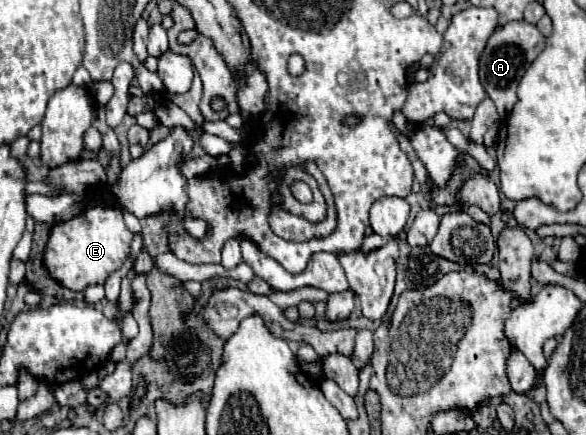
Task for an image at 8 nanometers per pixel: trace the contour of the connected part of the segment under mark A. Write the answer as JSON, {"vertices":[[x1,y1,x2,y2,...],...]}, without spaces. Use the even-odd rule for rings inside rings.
{"vertices":[[508,21,500,29,492,33,488,39,482,55,480,55,480,81,486,91,486,95,494,101,500,117,508,117,514,103,516,103,516,87,530,67,530,63,542,53,544,49,544,37,536,29,536,25,528,21]]}

